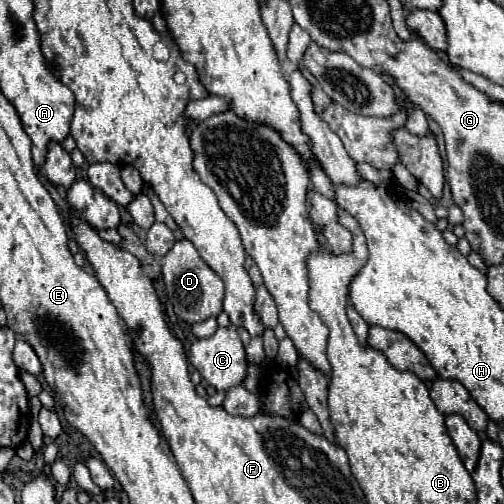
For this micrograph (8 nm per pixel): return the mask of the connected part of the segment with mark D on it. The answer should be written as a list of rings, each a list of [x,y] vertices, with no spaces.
[[[180,240],[172,250],[162,258],[162,276],[166,284],[166,294],[174,306],[174,312],[180,320],[188,324],[202,322],[206,318],[216,318],[222,312],[224,300],[224,282],[220,276],[198,256],[196,248],[188,240]]]

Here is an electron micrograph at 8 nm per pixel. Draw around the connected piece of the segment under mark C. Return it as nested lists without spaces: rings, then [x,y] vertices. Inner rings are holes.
[[[218,328],[214,336],[196,340],[190,346],[190,362],[216,390],[240,386],[246,378],[246,352],[236,328]]]

